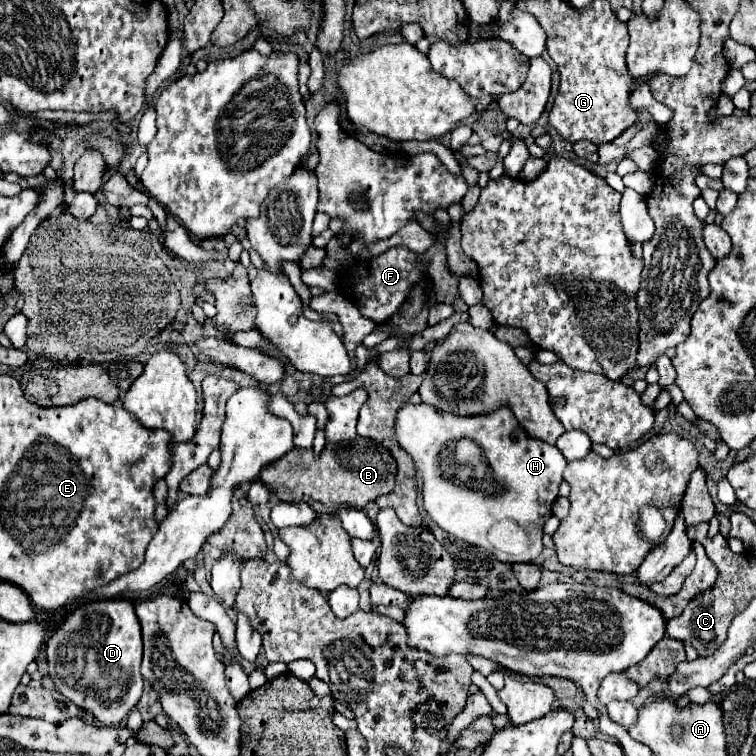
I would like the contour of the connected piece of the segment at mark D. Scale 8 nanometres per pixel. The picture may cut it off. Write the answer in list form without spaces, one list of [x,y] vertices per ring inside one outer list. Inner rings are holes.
[[[96,599],[76,605],[76,609],[62,617],[62,621],[58,623],[58,627],[54,627],[50,639],[44,645],[48,659],[48,675],[54,681],[56,689],[76,707],[92,713],[98,723],[120,725],[140,701],[144,685],[144,679],[140,675],[142,633],[138,617],[134,613],[134,603],[130,599]]]

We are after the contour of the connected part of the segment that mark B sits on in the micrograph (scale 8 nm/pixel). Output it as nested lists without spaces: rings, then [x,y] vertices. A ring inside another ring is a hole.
[[[356,437],[350,443],[326,445],[320,457],[316,457],[312,449],[294,447],[292,453],[286,453],[280,461],[264,467],[260,479],[280,501],[308,503],[318,515],[324,515],[336,513],[340,505],[364,509],[370,501],[376,501],[376,497],[392,493],[396,461],[384,445],[366,437]]]

